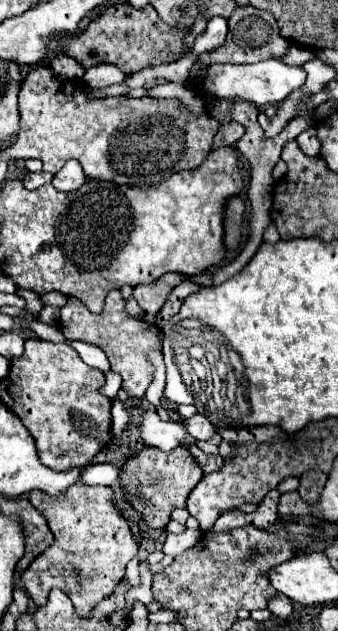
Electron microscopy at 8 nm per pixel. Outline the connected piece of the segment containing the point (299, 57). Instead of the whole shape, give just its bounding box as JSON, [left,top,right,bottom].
[280,44,316,66]

